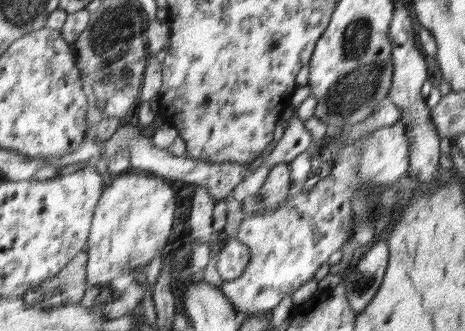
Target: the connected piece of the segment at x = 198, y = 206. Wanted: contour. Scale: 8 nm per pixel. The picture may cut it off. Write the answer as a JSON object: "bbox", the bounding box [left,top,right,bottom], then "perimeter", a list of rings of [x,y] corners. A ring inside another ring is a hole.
{"bbox":[188,185,215,243],"perimeter":[[[197,185],[192,196],[192,206],[190,206],[190,217],[188,224],[191,228],[190,241],[203,243],[212,240],[214,237],[213,208],[215,200],[203,186]]]}

